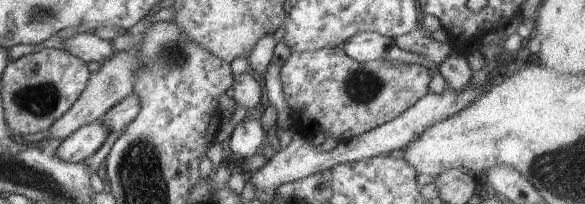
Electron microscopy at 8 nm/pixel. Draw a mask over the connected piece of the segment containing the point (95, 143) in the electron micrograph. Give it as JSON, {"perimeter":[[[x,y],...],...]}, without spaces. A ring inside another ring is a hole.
{"perimeter":[[[95,121],[83,125],[62,140],[56,149],[55,156],[61,158],[63,162],[83,163],[91,154],[101,148],[109,132],[111,132],[109,126],[105,126],[103,122]]]}

